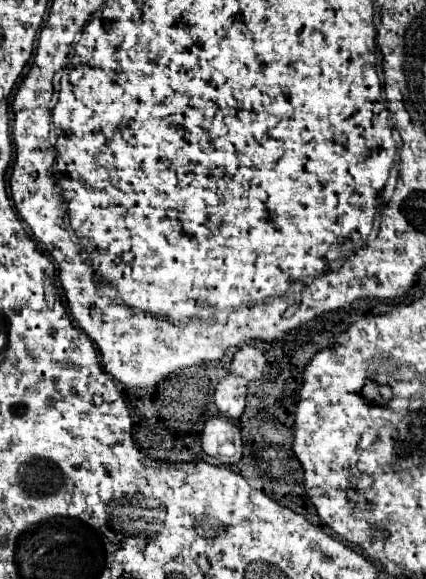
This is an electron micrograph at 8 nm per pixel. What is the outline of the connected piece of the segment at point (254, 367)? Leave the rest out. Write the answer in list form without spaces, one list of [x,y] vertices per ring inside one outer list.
[[[253,344],[241,346],[231,362],[231,372],[243,376],[249,382],[259,380],[263,376],[263,368],[265,368],[265,354],[259,346]]]

